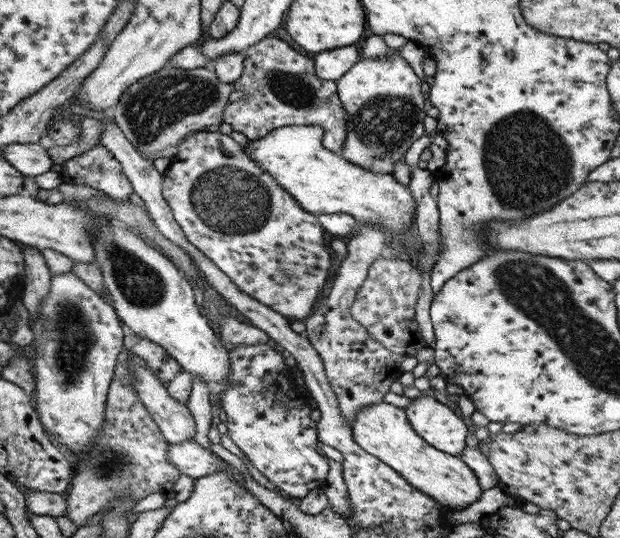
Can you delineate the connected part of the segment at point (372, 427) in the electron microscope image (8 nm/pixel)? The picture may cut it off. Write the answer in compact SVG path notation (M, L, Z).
M381 402L358 409L354 415L355 421L350 429L354 442L394 469L419 493L439 503L444 510L465 509L479 499L483 490L473 471L458 456L447 455L419 438L407 424L404 409Z

